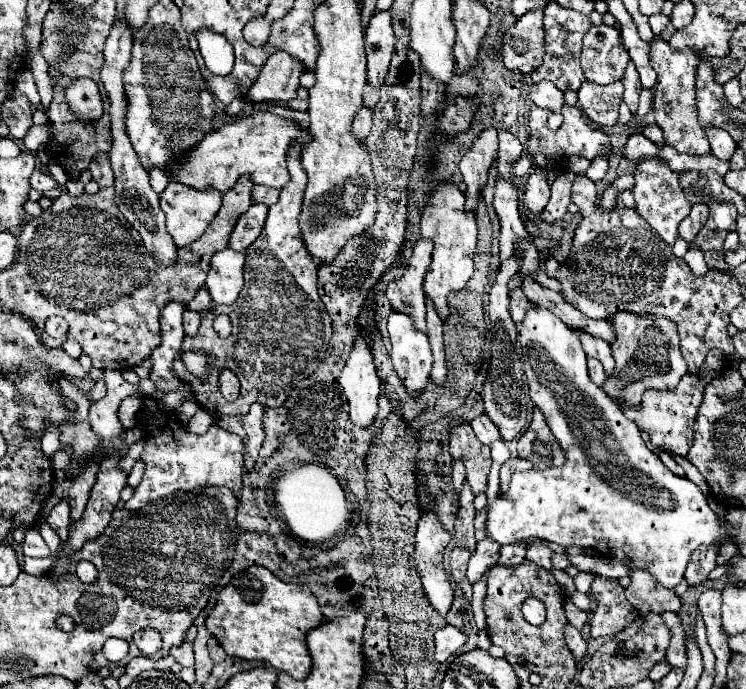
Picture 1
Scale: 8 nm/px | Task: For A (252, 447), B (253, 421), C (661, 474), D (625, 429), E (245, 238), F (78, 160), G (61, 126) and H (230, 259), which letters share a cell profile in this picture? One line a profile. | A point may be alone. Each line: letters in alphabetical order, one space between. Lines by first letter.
A B
C D
E
F G
H

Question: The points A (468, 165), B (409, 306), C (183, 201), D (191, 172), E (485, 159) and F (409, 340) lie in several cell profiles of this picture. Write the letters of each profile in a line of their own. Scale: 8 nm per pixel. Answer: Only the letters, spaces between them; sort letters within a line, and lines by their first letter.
A E
B
C
D
F

